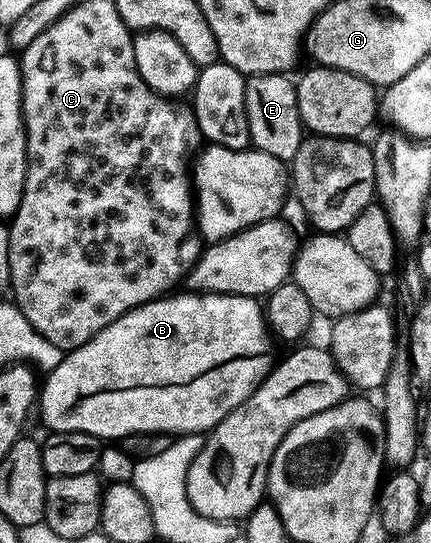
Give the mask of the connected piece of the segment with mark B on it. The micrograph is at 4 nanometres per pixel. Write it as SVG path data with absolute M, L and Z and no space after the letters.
M195 290L185 291L185 296L165 294L158 300L151 300L149 304L138 306L130 310L122 318L110 322L97 336L90 338L90 342L81 348L67 353L61 359L60 365L52 372L47 373L44 389L38 392L38 412L44 415L45 429L48 432L85 432L100 437L104 442L116 442L119 436L136 436L139 432L165 432L168 438L190 436L193 434L207 434L216 427L226 414L230 414L262 383L268 373L277 363L278 356L272 353L273 333L266 319L265 309L261 301L254 296L232 296L229 292L202 292Z

